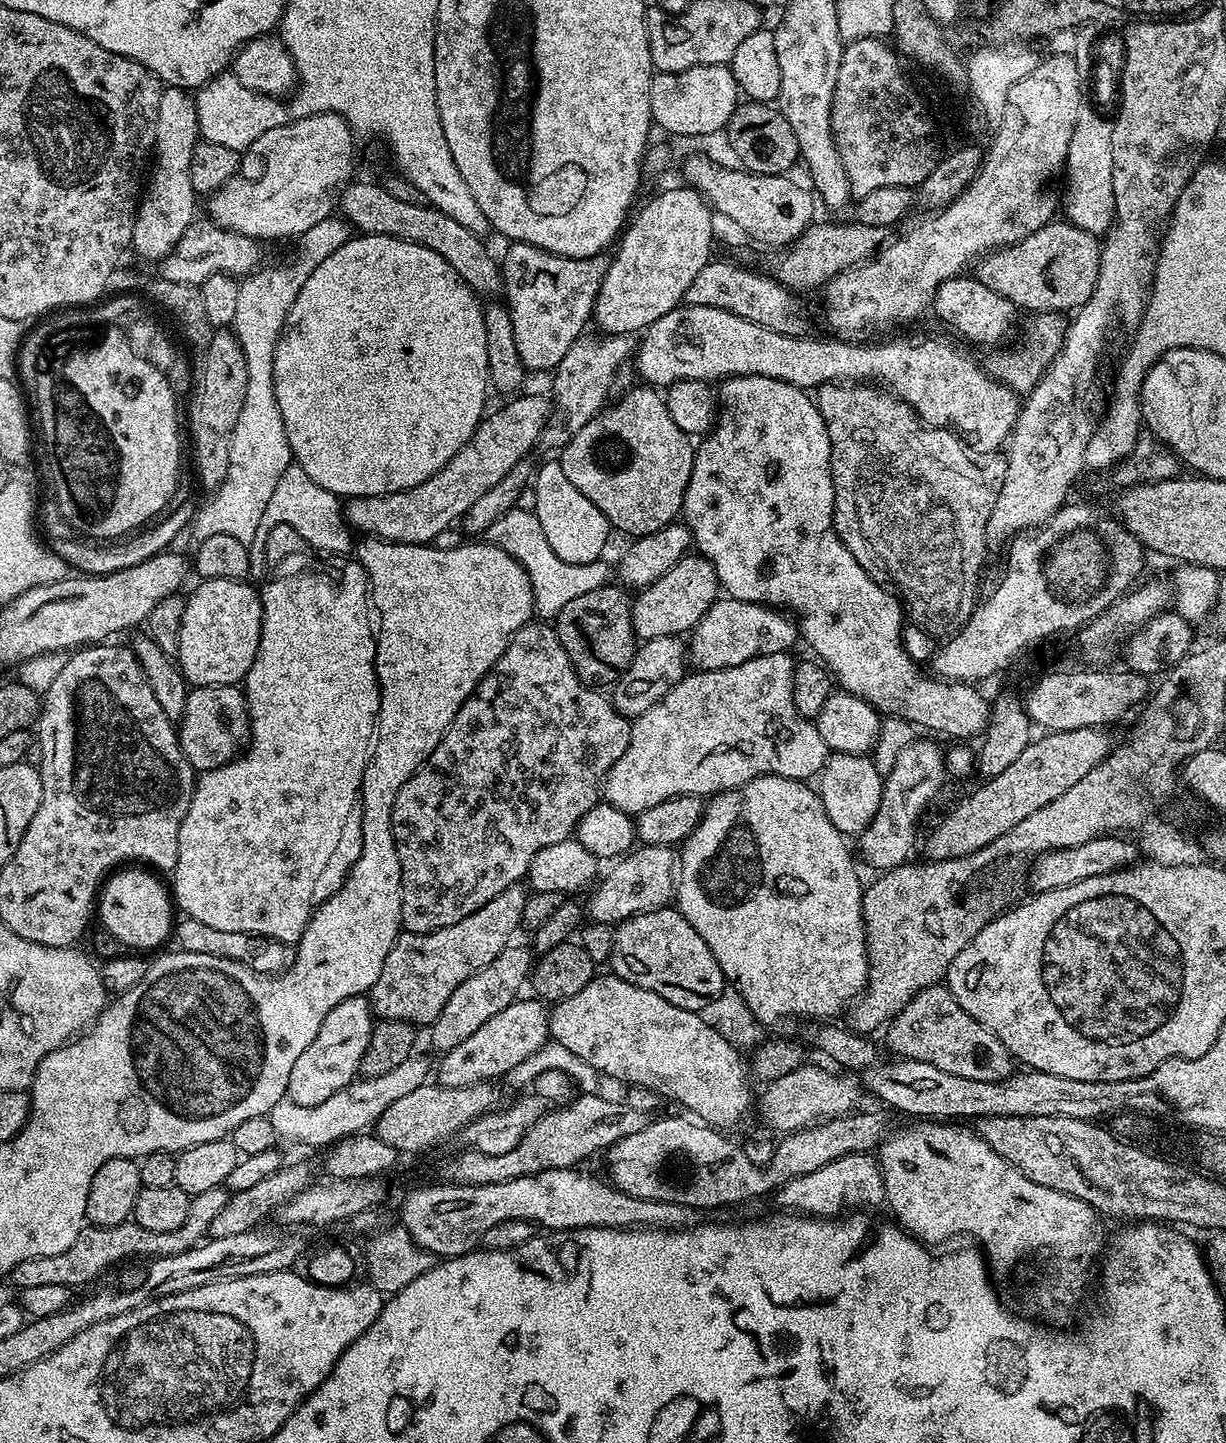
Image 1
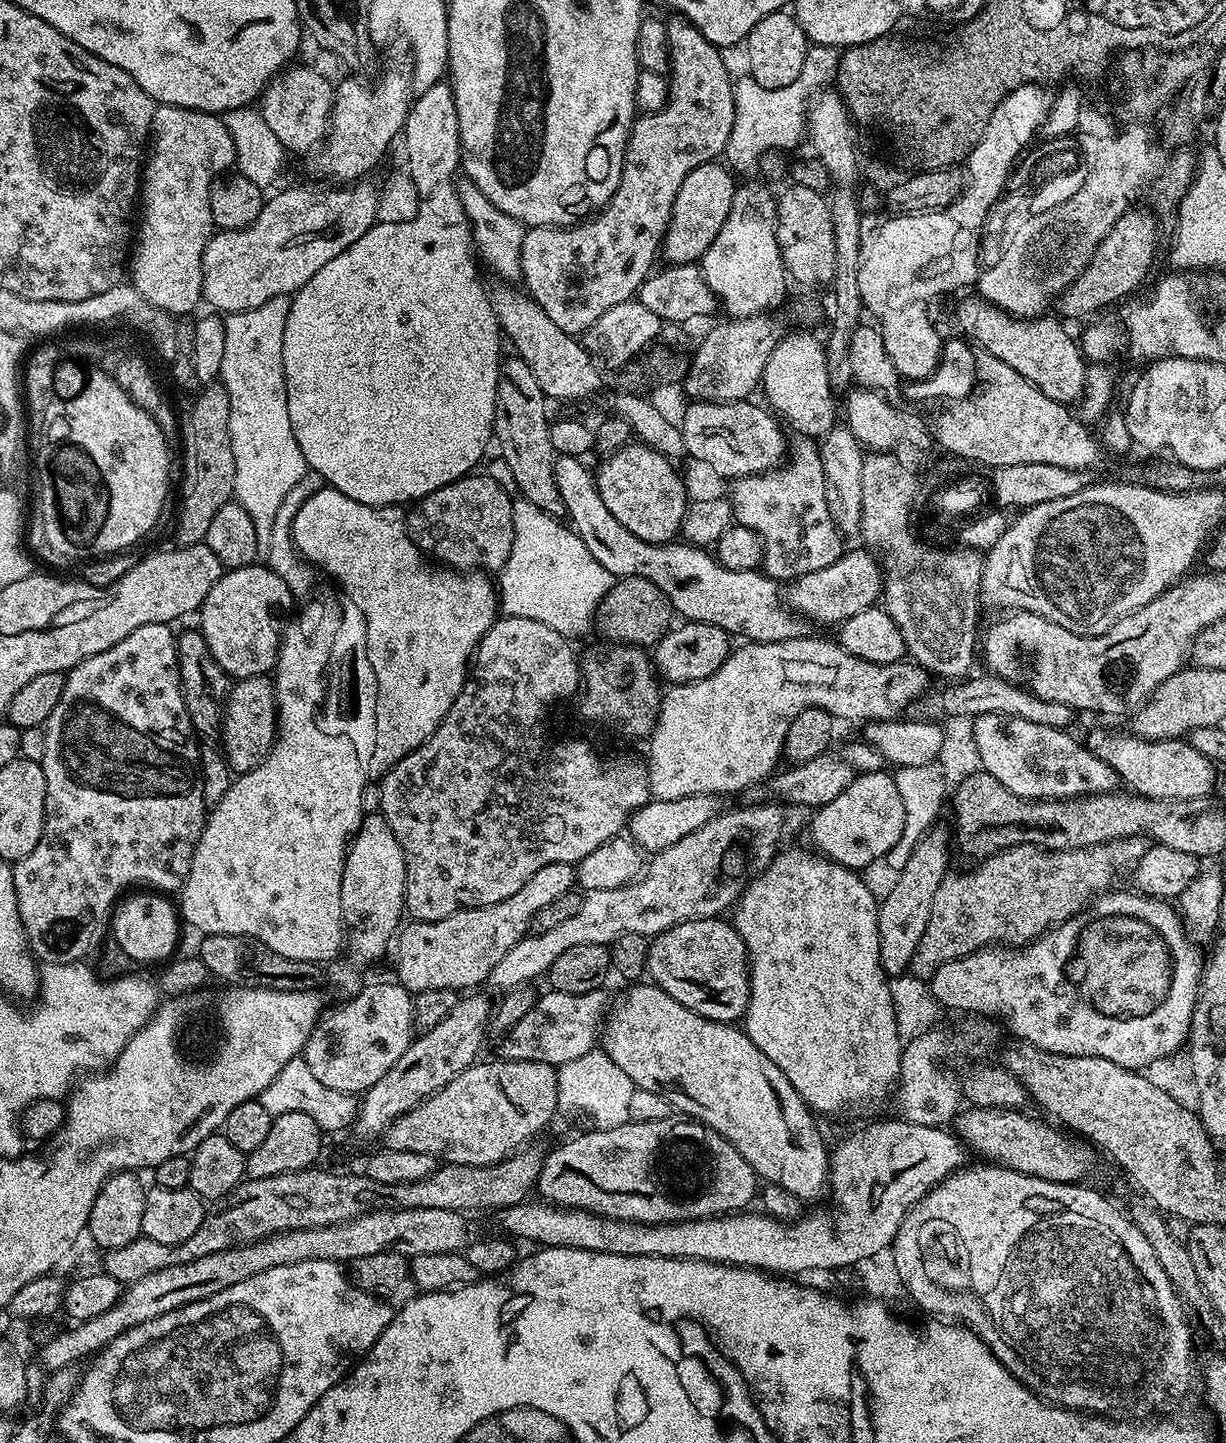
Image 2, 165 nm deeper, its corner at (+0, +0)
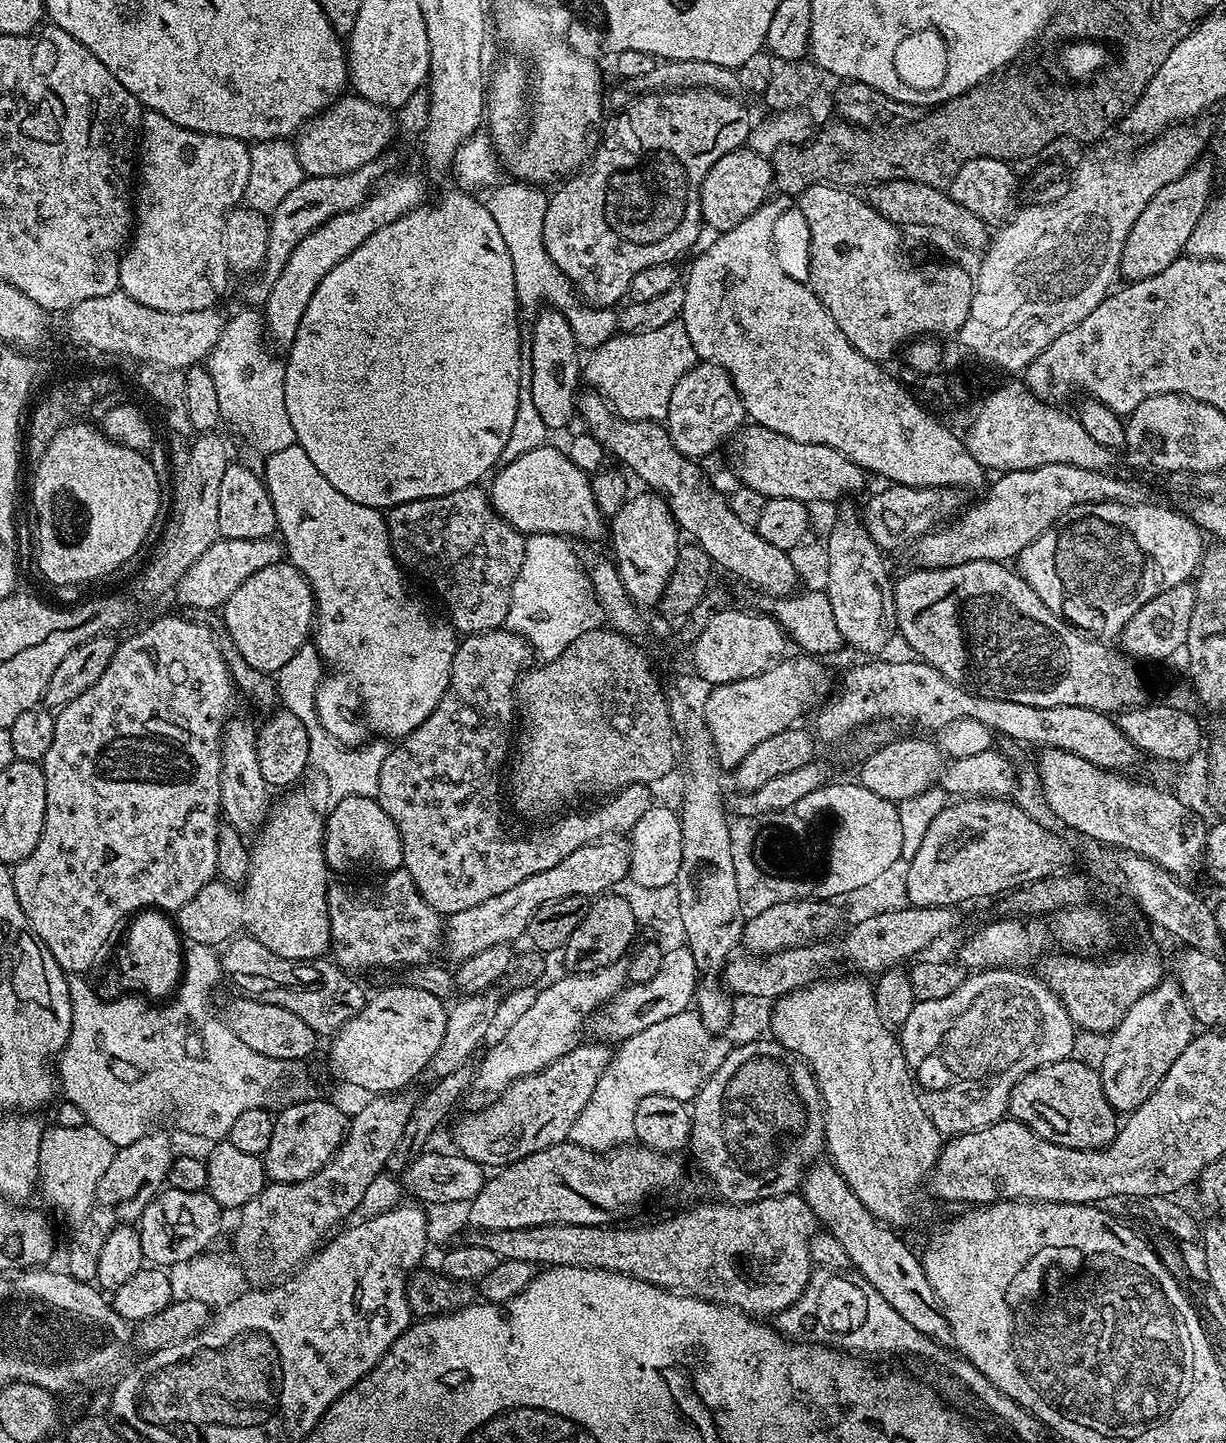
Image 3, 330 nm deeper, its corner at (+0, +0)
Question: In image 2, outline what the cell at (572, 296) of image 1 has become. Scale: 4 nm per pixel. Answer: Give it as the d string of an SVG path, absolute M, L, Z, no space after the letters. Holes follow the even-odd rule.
M672 18L666 24L668 30L668 63L670 65L670 79L668 80L668 99L664 102L664 108L657 112L649 112L647 114L637 115L632 121L632 131L628 133L628 147L624 150L624 169L620 175L620 185L618 190L612 195L612 199L599 209L591 218L585 219L579 224L571 226L553 226L551 228L528 228L522 238L522 274L520 280L523 287L532 301L538 306L542 306L542 310L546 310L546 314L561 330L573 334L583 334L587 332L590 326L594 326L594 322L598 322L598 318L602 318L602 314L606 314L606 310L618 306L618 302L626 302L633 299L639 293L640 287L644 279L653 271L656 256L661 255L662 245L666 230L670 226L670 218L674 210L674 198L678 198L678 190L682 190L682 182L686 182L686 174L690 174L690 170L694 170L703 164L713 163L723 153L726 142L730 138L730 130L734 130L734 90L732 89L733 77L728 77L728 68L724 65L725 53L716 45L710 43L699 30L687 20L687 18Z

